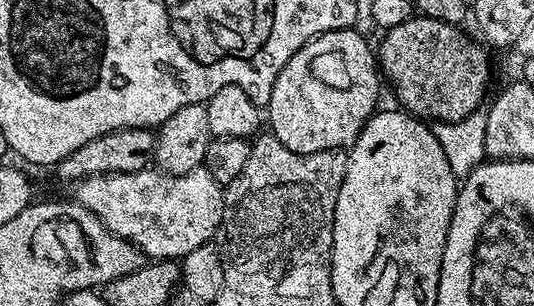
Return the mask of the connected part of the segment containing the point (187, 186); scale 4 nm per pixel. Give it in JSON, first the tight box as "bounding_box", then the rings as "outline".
{"bounding_box":[76,167,225,261],"outline":[[[203,167],[178,176],[160,170],[146,170],[131,174],[112,172],[102,176],[88,176],[86,180],[80,181],[76,188],[76,203],[91,210],[91,214],[101,219],[103,226],[107,226],[107,230],[131,242],[141,249],[146,257],[154,261],[177,260],[198,249],[199,246],[210,243],[218,235],[225,209],[223,188]]]}

